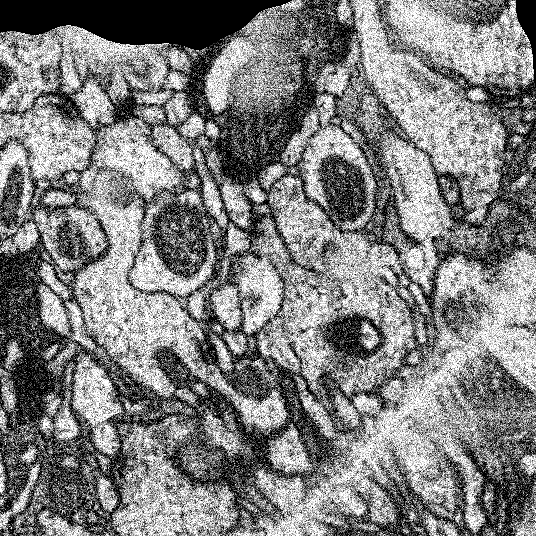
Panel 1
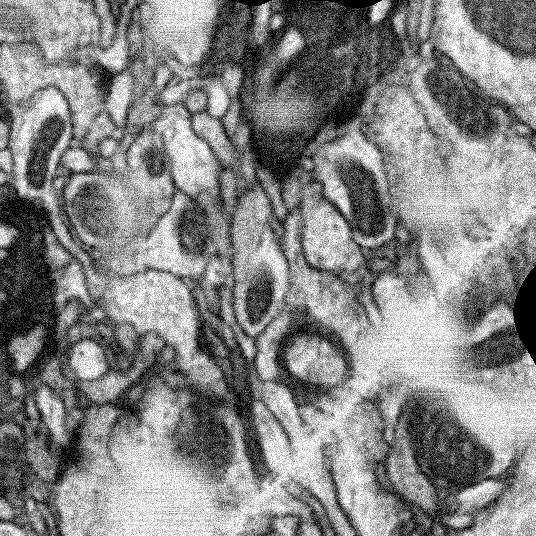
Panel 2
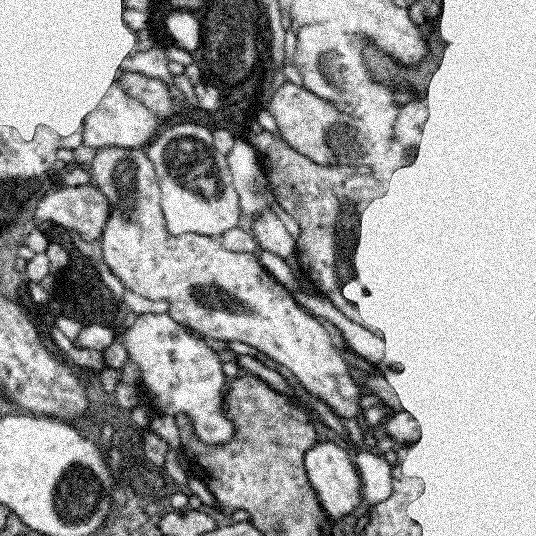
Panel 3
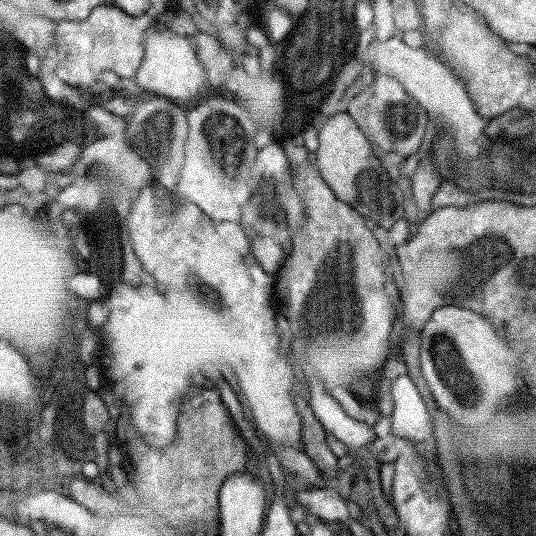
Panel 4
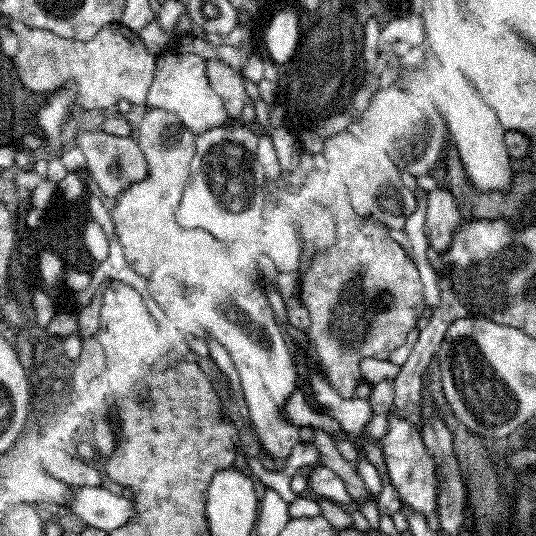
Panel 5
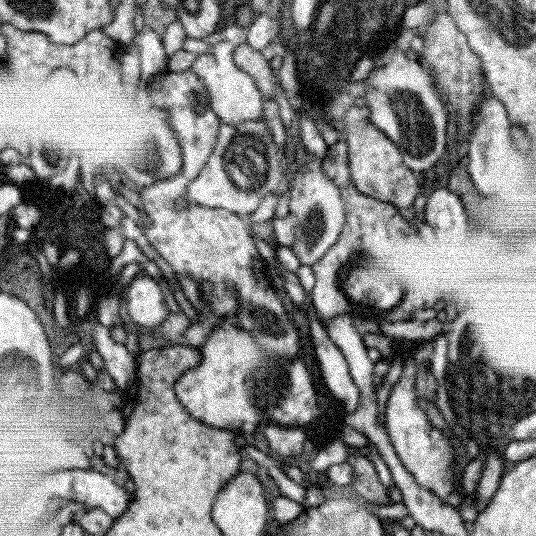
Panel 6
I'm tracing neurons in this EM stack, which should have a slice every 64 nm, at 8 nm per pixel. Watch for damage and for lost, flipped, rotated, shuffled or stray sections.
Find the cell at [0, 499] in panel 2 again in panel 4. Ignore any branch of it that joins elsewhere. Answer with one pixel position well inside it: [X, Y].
[90, 495]

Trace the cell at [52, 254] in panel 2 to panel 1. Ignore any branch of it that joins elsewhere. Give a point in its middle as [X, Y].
[79, 335]

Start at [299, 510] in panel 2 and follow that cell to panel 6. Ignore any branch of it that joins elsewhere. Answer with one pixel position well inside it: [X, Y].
[336, 452]

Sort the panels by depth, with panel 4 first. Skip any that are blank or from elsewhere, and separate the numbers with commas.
4, 3, 5, 1, 6, 2

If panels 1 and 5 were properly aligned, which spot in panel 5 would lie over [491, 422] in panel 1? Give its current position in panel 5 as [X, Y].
[476, 415]

